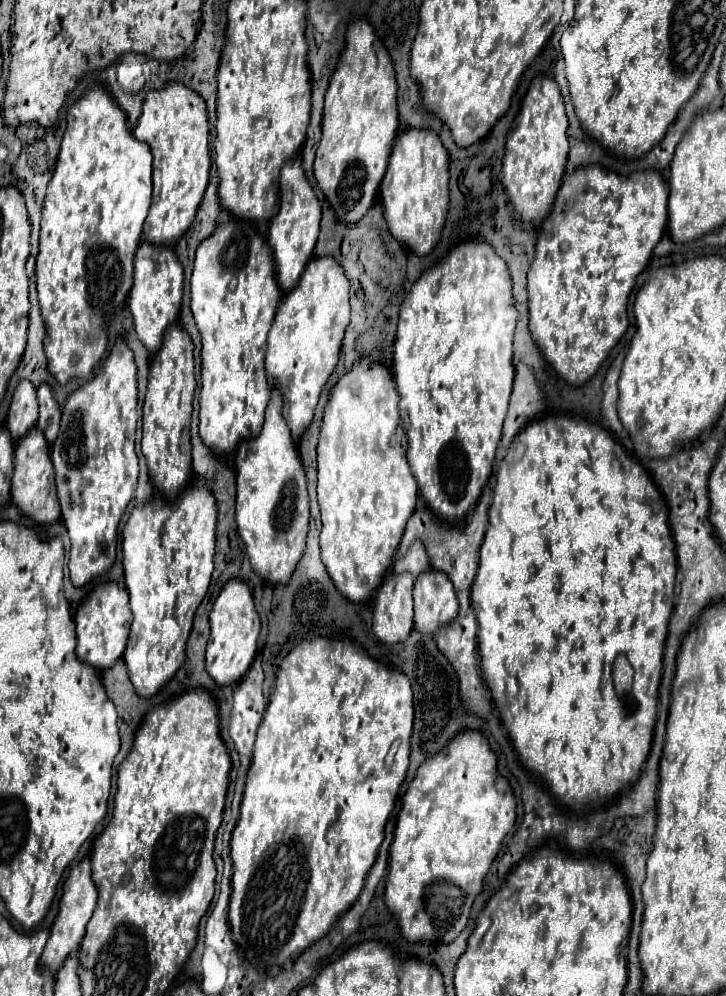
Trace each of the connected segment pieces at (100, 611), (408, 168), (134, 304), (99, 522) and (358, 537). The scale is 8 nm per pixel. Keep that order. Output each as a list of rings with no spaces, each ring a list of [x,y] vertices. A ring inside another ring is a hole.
[[[103,582],[95,586],[79,604],[75,612],[75,632],[77,632],[77,648],[75,654],[81,662],[91,664],[97,670],[105,670],[113,666],[127,644],[131,626],[131,610],[129,610],[129,594],[123,586],[115,582]]]
[[[407,128],[399,132],[391,148],[387,172],[383,176],[379,196],[385,220],[393,236],[409,246],[415,254],[427,254],[439,240],[447,206],[449,206],[449,152],[441,144],[435,130]]]
[[[143,242],[135,254],[135,278],[129,292],[129,310],[133,314],[133,326],[137,338],[145,344],[149,354],[155,354],[161,346],[163,332],[179,316],[183,294],[183,266],[173,254],[171,248],[155,248],[149,242]]]
[[[117,338],[109,356],[103,360],[99,372],[87,386],[73,390],[63,406],[61,430],[57,442],[51,446],[51,460],[55,466],[57,494],[61,502],[61,518],[69,530],[69,574],[73,586],[87,584],[93,576],[109,570],[115,560],[115,538],[119,520],[135,494],[137,486],[137,454],[135,454],[135,424],[137,424],[137,368],[133,352],[123,338]]]
[[[369,354],[357,360],[329,392],[317,444],[317,496],[321,508],[321,562],[337,590],[351,602],[367,602],[381,584],[381,576],[393,560],[405,524],[415,510],[417,480],[405,456],[405,430],[399,418],[399,394],[391,372]]]

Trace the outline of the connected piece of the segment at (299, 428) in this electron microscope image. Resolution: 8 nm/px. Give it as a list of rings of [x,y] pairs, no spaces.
[[[315,256],[301,282],[281,298],[267,338],[265,368],[281,386],[283,416],[295,440],[301,438],[313,420],[313,412],[323,386],[327,384],[341,350],[341,340],[349,324],[349,280],[343,266],[331,256]]]

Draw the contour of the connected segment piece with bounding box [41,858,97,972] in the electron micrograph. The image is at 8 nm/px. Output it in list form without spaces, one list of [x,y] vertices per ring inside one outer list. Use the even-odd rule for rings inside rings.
[[[83,858],[67,876],[65,884],[63,884],[63,896],[61,896],[61,902],[59,902],[59,914],[51,926],[51,936],[47,940],[47,946],[43,950],[43,956],[41,956],[41,964],[53,972],[59,970],[61,962],[73,952],[77,950],[77,946],[81,944],[83,940],[83,934],[85,934],[85,928],[87,928],[87,922],[93,914],[97,906],[97,886],[95,882],[91,880],[91,860],[89,858]]]

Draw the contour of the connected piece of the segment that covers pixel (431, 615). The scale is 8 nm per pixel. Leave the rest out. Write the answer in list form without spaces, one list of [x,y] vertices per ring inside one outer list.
[[[427,570],[415,580],[415,628],[431,634],[457,616],[459,602],[447,574]]]

